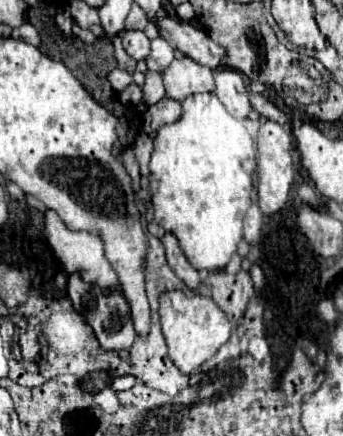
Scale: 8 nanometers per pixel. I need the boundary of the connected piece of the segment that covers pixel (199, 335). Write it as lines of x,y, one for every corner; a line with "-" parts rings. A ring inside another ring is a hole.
183,290
163,292
159,296
159,316
161,328
169,346
169,358
183,374
191,374
203,362
213,358
213,354
229,340
231,336
231,322
227,320
225,312
207,296
195,294
185,296

